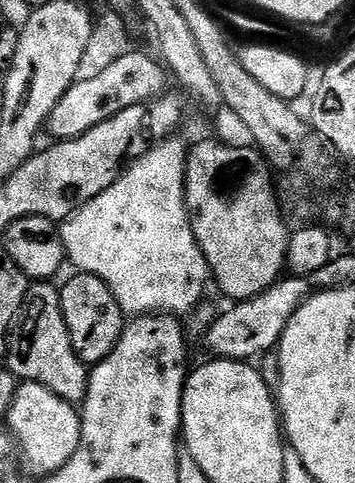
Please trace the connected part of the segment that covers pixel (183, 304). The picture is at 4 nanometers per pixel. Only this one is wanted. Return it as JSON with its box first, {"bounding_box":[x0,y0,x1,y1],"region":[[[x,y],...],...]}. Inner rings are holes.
{"bounding_box":[59,138,209,317],"region":[[[179,138],[163,140],[155,147],[151,148],[144,154],[140,160],[136,160],[130,168],[124,172],[113,186],[109,186],[109,190],[105,190],[101,194],[97,194],[97,198],[93,198],[85,207],[79,209],[73,216],[68,216],[62,221],[59,233],[65,242],[65,250],[70,267],[75,267],[79,272],[88,272],[91,276],[101,278],[101,282],[105,282],[105,286],[109,286],[109,290],[113,294],[113,298],[117,298],[117,302],[123,307],[124,313],[130,314],[132,317],[150,316],[152,314],[180,314],[179,312],[191,312],[199,304],[199,299],[203,296],[207,284],[209,288],[209,269],[207,267],[207,259],[201,250],[201,246],[197,242],[197,238],[191,229],[191,220],[187,217],[187,194],[185,192],[186,174],[187,174],[187,154],[189,148],[185,143],[182,144]]]}

